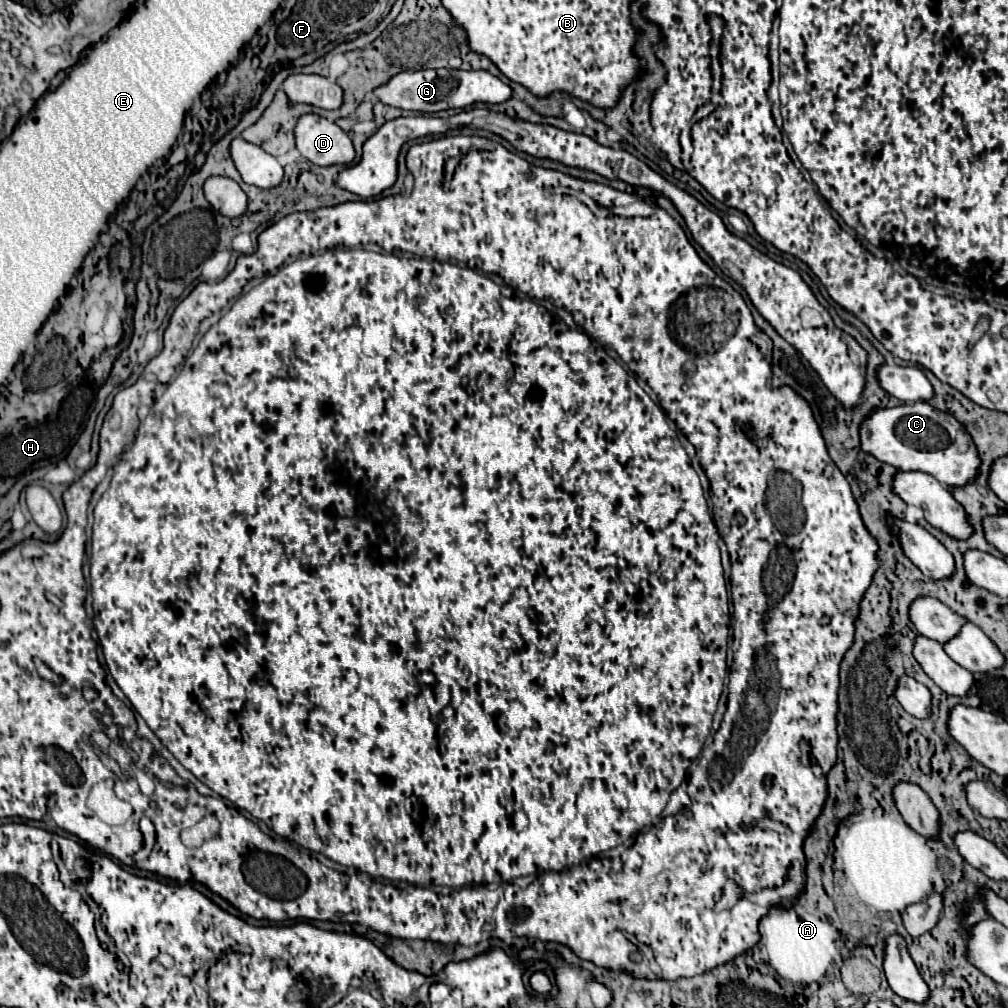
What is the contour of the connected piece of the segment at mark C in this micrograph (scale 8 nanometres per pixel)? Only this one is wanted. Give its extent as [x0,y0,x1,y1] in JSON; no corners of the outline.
[860,402,980,488]

